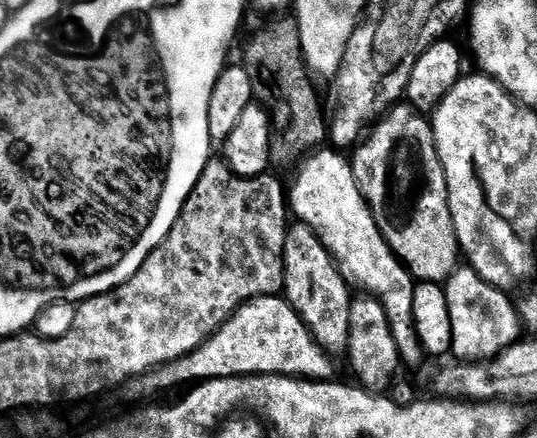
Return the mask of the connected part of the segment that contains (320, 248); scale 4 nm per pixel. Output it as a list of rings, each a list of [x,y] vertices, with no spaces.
[[[295,222],[287,229],[287,241],[283,247],[281,292],[289,307],[303,320],[312,339],[324,353],[346,353],[349,310],[353,296],[347,282],[328,255],[327,248],[307,224]]]

